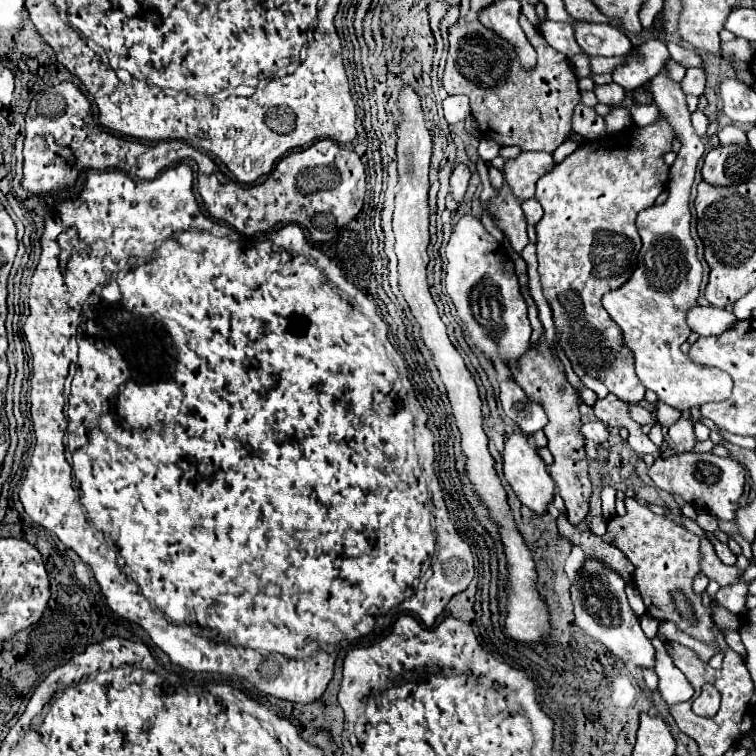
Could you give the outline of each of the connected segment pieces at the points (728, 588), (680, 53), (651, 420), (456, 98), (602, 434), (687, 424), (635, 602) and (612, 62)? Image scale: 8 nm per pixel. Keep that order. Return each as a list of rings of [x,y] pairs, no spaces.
[[[741,571],[741,575],[739,575],[739,583],[735,583],[735,585],[725,585],[725,587],[721,587],[717,593],[715,593],[715,597],[719,599],[719,603],[725,607],[725,609],[729,609],[731,613],[743,613],[743,611],[747,611],[747,607],[745,607],[745,599],[747,599],[747,595],[749,595],[749,589],[747,589],[747,583],[745,583],[745,579],[743,579],[743,571]]]
[[[669,41],[667,47],[669,47],[671,57],[673,57],[677,63],[687,65],[687,67],[701,67],[701,69],[705,67],[705,65],[703,65],[703,57],[701,57],[693,47],[683,47],[683,45],[677,43],[677,41]]]
[[[631,405],[631,419],[637,421],[641,427],[645,427],[645,425],[651,425],[651,427],[659,425],[659,421],[651,415],[651,411],[641,407],[641,405]]]
[[[449,95],[443,101],[443,113],[445,113],[445,119],[447,119],[449,125],[463,123],[467,119],[467,115],[471,115],[467,97],[463,97],[463,95]]]
[[[591,421],[591,423],[583,425],[583,435],[587,441],[605,443],[607,441],[607,427],[601,421]]]
[[[679,417],[671,427],[669,427],[669,437],[671,441],[681,447],[683,451],[693,451],[695,445],[695,435],[693,435],[693,423],[685,417]]]
[[[629,583],[629,585],[627,585],[627,599],[629,599],[631,609],[641,617],[641,615],[645,613],[645,605],[643,605],[643,599],[639,597],[639,591],[635,591],[633,583]]]
[[[591,57],[593,73],[613,73],[619,65],[625,63],[627,57]]]

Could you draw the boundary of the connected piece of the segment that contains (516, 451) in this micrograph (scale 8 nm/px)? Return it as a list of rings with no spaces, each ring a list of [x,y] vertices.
[[[507,433],[505,435],[503,475],[523,505],[527,505],[529,509],[533,509],[539,515],[547,511],[547,503],[551,503],[553,495],[555,495],[555,481],[549,477],[543,459],[539,457],[537,449],[529,443],[529,437],[525,433]]]

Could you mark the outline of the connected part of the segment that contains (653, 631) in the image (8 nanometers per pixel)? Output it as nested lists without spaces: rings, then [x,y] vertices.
[[[646,613],[640,618],[640,625],[645,633],[645,635],[652,639],[653,637],[657,636],[659,621],[655,618],[651,618],[651,616]]]

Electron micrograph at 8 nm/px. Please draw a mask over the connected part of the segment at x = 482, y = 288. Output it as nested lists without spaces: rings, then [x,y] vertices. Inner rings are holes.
[[[471,213],[463,215],[453,227],[445,255],[447,293],[477,349],[481,349],[493,363],[507,365],[509,361],[517,361],[529,349],[531,323],[527,319],[527,305],[519,291],[513,261],[505,255],[499,241]]]

